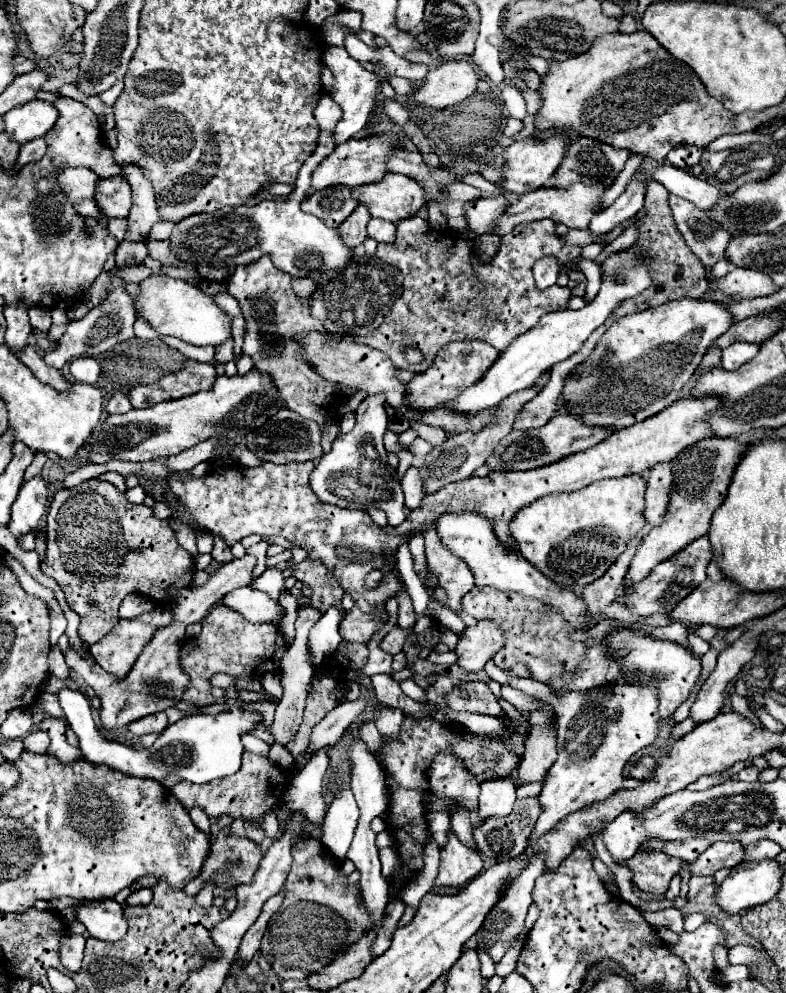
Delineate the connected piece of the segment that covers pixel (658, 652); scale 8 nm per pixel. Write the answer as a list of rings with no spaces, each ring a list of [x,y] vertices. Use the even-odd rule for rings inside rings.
[[[626,628],[614,630],[606,640],[610,642],[612,652],[618,652],[618,656],[622,656],[624,676],[630,682],[638,682],[638,684],[656,684],[660,692],[660,716],[662,718],[672,716],[674,710],[688,698],[688,692],[694,688],[698,674],[702,670],[700,660],[676,642],[654,640],[650,636]]]

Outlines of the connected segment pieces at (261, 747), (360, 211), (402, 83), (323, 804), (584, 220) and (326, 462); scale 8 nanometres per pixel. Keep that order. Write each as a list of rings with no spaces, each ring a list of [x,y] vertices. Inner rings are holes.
[[[245,733],[241,736],[241,741],[244,746],[244,750],[250,751],[254,754],[258,754],[261,756],[268,756],[270,747],[267,743],[257,737],[256,741],[251,740],[252,735],[249,733]]]
[[[358,204],[358,208],[346,218],[346,222],[342,222],[338,226],[342,240],[352,248],[360,246],[366,240],[366,224],[370,218],[372,216],[370,216],[368,208],[364,208],[364,204]]]
[[[394,78],[390,84],[396,90],[396,94],[402,96],[402,98],[410,98],[412,92],[416,92],[416,86],[410,80],[404,80],[404,78]]]
[[[320,750],[318,754],[312,756],[312,760],[304,766],[304,772],[296,772],[290,780],[290,786],[288,786],[288,794],[286,800],[284,800],[284,806],[290,808],[290,810],[300,810],[304,808],[304,812],[308,814],[308,820],[312,824],[316,824],[318,828],[322,828],[324,824],[324,816],[326,816],[326,808],[328,808],[328,802],[326,798],[322,796],[324,792],[324,780],[326,780],[326,770],[328,770],[328,756],[326,756],[326,750]]]
[[[576,182],[570,188],[538,188],[536,192],[528,192],[518,202],[508,206],[504,216],[500,216],[498,222],[496,222],[496,234],[504,236],[514,226],[518,226],[522,222],[532,222],[532,220],[542,220],[542,218],[550,218],[550,220],[562,222],[568,228],[586,230],[590,220],[592,220],[592,216],[602,212],[600,198],[604,196],[606,190],[608,190],[608,186],[604,186],[604,184],[584,184],[584,182]]]
[[[366,396],[356,410],[356,426],[352,432],[342,434],[334,440],[332,450],[316,460],[316,468],[310,474],[310,488],[320,498],[320,502],[338,504],[340,508],[380,508],[388,516],[390,526],[400,526],[406,520],[404,514],[404,494],[396,472],[386,460],[386,450],[382,436],[386,432],[386,412],[384,396]]]

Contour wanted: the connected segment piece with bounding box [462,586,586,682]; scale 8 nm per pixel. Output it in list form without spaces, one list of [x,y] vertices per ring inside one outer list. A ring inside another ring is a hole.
[[[492,586],[472,588],[464,598],[462,604],[468,614],[474,618],[492,618],[500,624],[506,632],[506,644],[496,654],[496,666],[502,670],[510,670],[514,664],[522,662],[530,668],[530,678],[538,682],[548,682],[552,678],[562,678],[570,674],[586,656],[586,644],[570,640],[568,634],[578,632],[572,628],[568,620],[556,612],[556,608],[548,608],[546,604],[536,604],[526,596],[518,596],[516,592],[502,592]]]

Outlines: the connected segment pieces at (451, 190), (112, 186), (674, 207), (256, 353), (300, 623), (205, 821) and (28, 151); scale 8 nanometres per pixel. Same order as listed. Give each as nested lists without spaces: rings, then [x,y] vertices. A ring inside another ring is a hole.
[[[454,182],[446,188],[446,194],[450,200],[478,200],[482,196],[482,192],[474,186],[468,186],[464,182]]]
[[[120,176],[104,178],[104,180],[98,182],[96,200],[98,200],[98,206],[104,210],[104,214],[108,218],[128,216],[128,212],[132,208],[130,184]]]
[[[672,194],[669,195],[668,201],[676,226],[682,232],[688,248],[700,258],[706,268],[714,266],[720,256],[724,256],[732,234],[720,222],[714,220],[710,230],[710,214],[696,208],[690,201]]]
[[[262,256],[252,266],[236,268],[228,280],[228,292],[240,302],[240,310],[246,320],[242,354],[250,356],[254,360],[254,368],[276,384],[282,400],[290,410],[298,412],[302,418],[314,420],[324,434],[328,426],[338,422],[338,406],[342,396],[336,392],[334,382],[324,380],[318,370],[304,360],[302,344],[292,338],[296,334],[318,332],[334,342],[338,334],[328,332],[322,320],[310,316],[306,300],[300,300],[300,296],[292,292],[292,276],[280,272],[272,264],[270,256]]]
[[[310,604],[302,606],[298,610],[298,620],[296,620],[296,636],[294,636],[294,644],[288,648],[288,652],[282,656],[280,660],[280,680],[282,680],[282,688],[284,688],[284,694],[282,694],[282,700],[278,702],[276,706],[276,716],[274,716],[274,724],[270,728],[270,732],[274,734],[274,738],[280,742],[280,744],[288,744],[288,740],[296,734],[300,722],[302,722],[302,712],[304,712],[304,704],[306,704],[306,696],[308,696],[308,684],[314,676],[314,668],[312,664],[308,664],[308,646],[306,646],[306,638],[308,638],[308,632],[312,630],[312,626],[316,624],[316,620],[320,620],[320,610],[314,610],[310,608]]]
[[[192,808],[192,810],[188,810],[188,814],[190,814],[192,822],[196,824],[196,828],[200,828],[200,832],[204,832],[204,834],[212,834],[210,818],[202,812],[202,808]]]
[[[44,138],[30,140],[28,144],[24,144],[20,148],[20,154],[18,154],[16,164],[18,166],[24,166],[24,164],[30,164],[30,162],[36,162],[36,160],[40,160],[44,156],[46,150],[48,150],[48,146],[46,146],[46,140]]]

